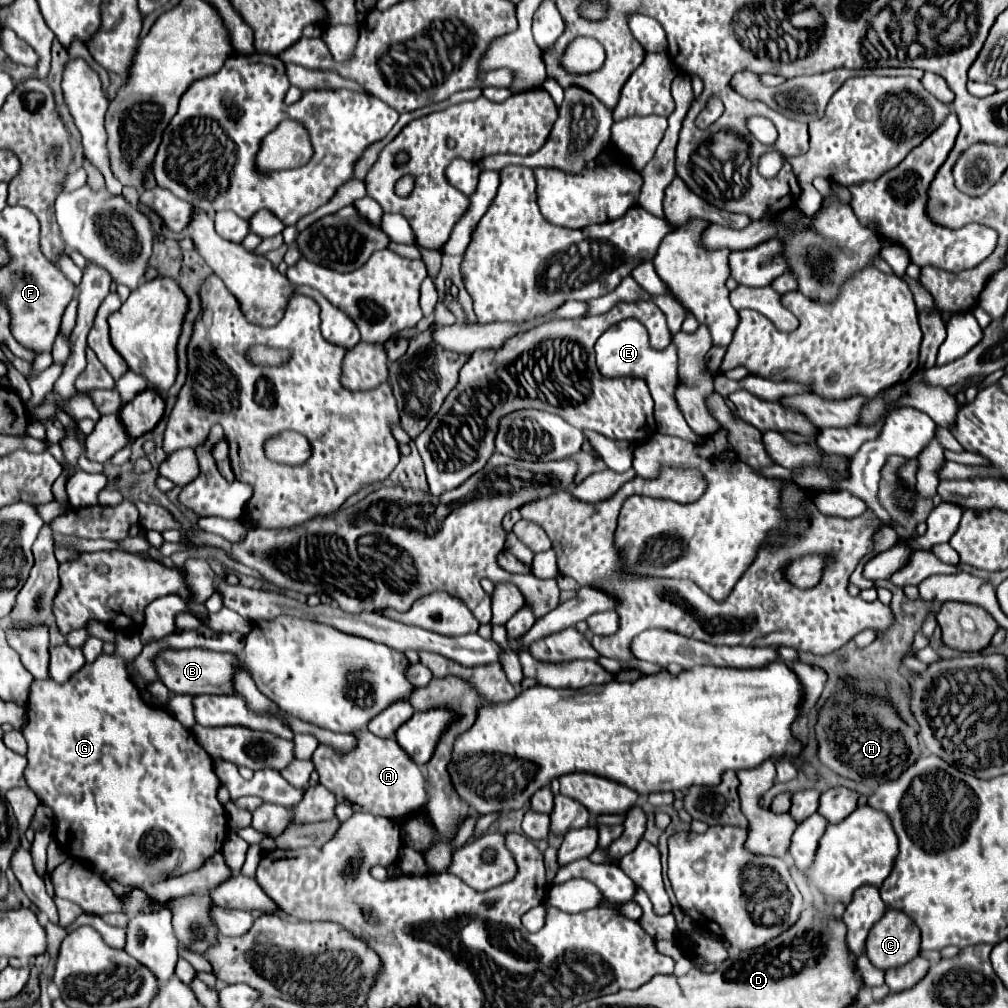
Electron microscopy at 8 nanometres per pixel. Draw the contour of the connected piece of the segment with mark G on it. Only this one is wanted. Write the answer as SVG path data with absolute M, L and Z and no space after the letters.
M115 633L115 653L107 655L101 653L97 661L85 663L83 669L79 669L69 681L57 683L53 679L45 681L33 681L31 691L29 691L29 703L27 703L27 723L23 727L23 735L27 739L27 767L25 767L25 781L27 787L37 795L39 803L47 805L53 815L55 815L55 839L63 847L63 851L79 861L89 863L97 873L115 879L121 885L129 883L143 883L147 881L149 875L155 875L155 871L161 877L179 877L185 873L191 873L193 869L199 869L213 853L221 853L221 847L227 839L227 817L225 817L225 807L217 799L219 791L219 777L215 775L213 769L213 759L201 745L197 745L193 733L185 729L169 711L161 707L153 707L143 701L139 695L135 683L129 679L127 665L141 653L143 643L139 635L129 635L129 633Z

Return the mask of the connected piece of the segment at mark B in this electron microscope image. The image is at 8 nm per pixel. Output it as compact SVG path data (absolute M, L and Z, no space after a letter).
M161 649L155 657L155 669L159 681L175 695L236 694L231 689L231 673L239 665L239 659L221 651L207 649Z

